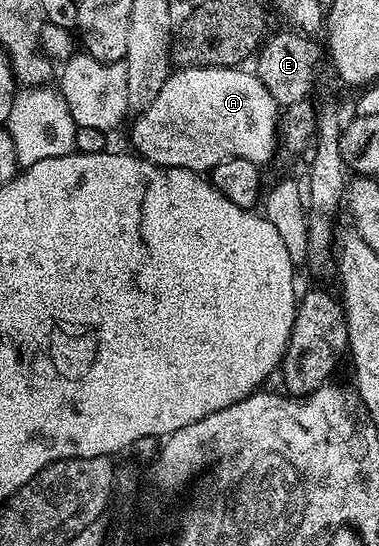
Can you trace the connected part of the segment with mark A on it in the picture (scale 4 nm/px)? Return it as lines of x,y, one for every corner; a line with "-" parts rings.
182,67
164,81
164,89
156,93
156,101
137,116
130,131
130,143
135,152
149,163
161,167
179,167
199,173
209,173
216,165
229,159
243,159
265,165
280,147
280,108
264,89
253,70
236,67

